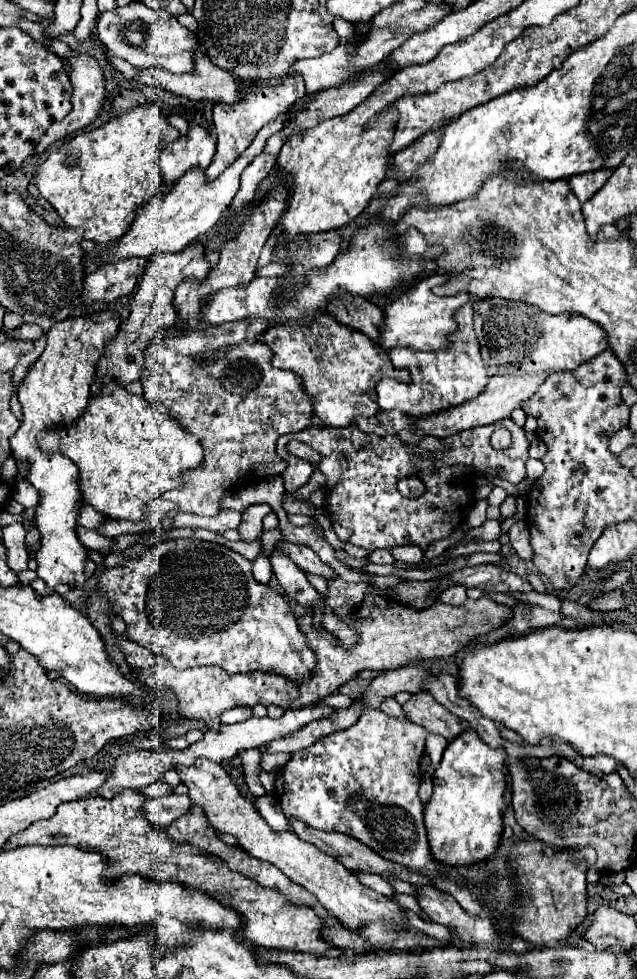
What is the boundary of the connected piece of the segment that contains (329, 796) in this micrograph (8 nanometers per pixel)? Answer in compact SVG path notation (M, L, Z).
M368 708L364 716L350 728L334 732L318 740L314 746L308 746L296 754L292 754L292 760L288 766L276 772L276 796L282 806L282 812L290 818L296 816L298 820L304 820L308 826L318 830L334 830L348 834L368 848L372 848L382 858L402 864L406 868L424 872L426 878L442 892L452 894L458 904L468 912L470 916L482 916L482 904L472 896L470 890L458 886L454 880L450 880L444 874L444 866L434 864L430 858L426 828L422 810L424 804L418 798L418 786L420 786L420 758L424 754L424 738L428 732L420 728L414 722L400 722L392 716L386 716L380 710Z

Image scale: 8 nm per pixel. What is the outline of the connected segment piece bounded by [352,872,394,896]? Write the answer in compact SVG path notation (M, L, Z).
M352 872L360 884L364 884L366 888L378 892L378 894L384 894L384 896L392 896L394 890L388 886L388 882L382 878L382 876L374 876L374 874L366 874L366 872Z

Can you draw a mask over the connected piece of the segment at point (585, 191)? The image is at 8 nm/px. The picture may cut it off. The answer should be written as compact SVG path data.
M600 168L600 172L588 172L584 176L572 176L570 186L574 190L574 194L578 196L580 202L590 200L604 184L606 180L612 176L612 168Z

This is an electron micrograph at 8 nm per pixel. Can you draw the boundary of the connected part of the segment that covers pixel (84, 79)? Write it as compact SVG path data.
M52 40L52 50L62 58L62 56L68 56L72 60L72 74L70 74L70 82L72 82L72 88L74 88L74 94L72 94L72 112L62 120L62 122L56 122L56 124L50 124L48 130L44 132L44 136L40 136L40 142L36 144L34 152L40 154L44 152L52 142L60 140L60 138L66 138L70 134L74 134L76 130L80 128L86 128L90 122L94 122L98 116L100 116L100 110L102 110L102 102L104 102L104 78L102 78L102 68L100 64L92 58L92 56L76 56L66 42L62 40Z

